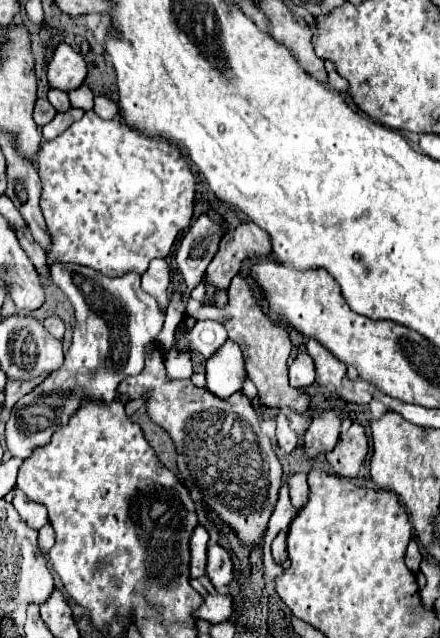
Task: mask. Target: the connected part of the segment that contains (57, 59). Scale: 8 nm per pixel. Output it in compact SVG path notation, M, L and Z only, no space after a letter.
M61 43L55 49L55 55L47 67L47 81L49 87L61 89L61 91L73 91L77 89L87 75L87 65L81 53L77 53L67 43Z

